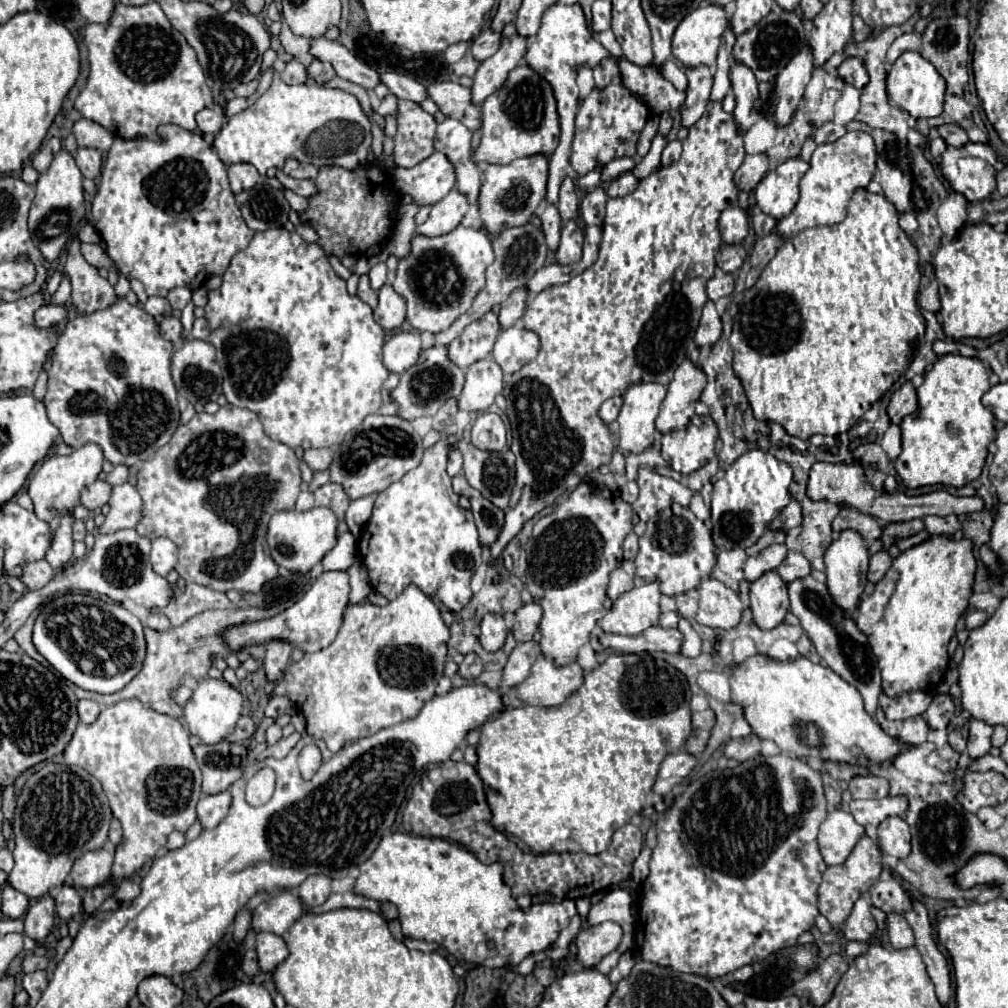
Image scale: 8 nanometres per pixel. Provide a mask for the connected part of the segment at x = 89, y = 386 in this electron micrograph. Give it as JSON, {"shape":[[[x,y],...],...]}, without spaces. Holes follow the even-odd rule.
{"shape":[[[117,299],[107,309],[99,309],[89,315],[77,315],[59,335],[51,357],[51,367],[47,371],[49,383],[43,403],[49,421],[59,429],[69,447],[77,449],[93,441],[101,445],[105,459],[109,459],[113,465],[131,467],[151,459],[155,451],[171,439],[171,433],[175,433],[179,425],[177,389],[171,379],[171,355],[173,343],[159,335],[157,321],[139,305],[129,305],[125,299]],[[107,385],[113,389],[115,399],[105,395]]]}

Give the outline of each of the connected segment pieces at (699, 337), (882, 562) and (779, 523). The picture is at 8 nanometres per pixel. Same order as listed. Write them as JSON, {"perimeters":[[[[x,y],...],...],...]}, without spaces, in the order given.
{"perimeters":[[[[707,301],[705,307],[703,307],[703,317],[701,317],[701,323],[695,331],[695,343],[699,347],[707,345],[707,343],[715,343],[721,335],[721,319],[715,311],[715,303],[713,301]]],[[[879,551],[875,553],[869,559],[869,581],[871,583],[877,583],[881,577],[884,577],[888,569],[892,564],[893,559],[885,553],[885,551]]],[[[791,501],[779,515],[775,521],[771,521],[769,529],[775,529],[775,531],[783,531],[787,533],[789,529],[801,525],[801,505],[797,501]]]]}

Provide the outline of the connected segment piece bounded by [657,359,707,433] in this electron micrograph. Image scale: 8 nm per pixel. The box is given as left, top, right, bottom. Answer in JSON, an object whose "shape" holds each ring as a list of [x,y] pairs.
{"shape":[[[685,359],[679,365],[657,417],[659,433],[669,433],[671,429],[683,429],[687,425],[695,413],[695,403],[699,401],[705,383],[707,377],[703,369],[699,369],[691,359]]]}

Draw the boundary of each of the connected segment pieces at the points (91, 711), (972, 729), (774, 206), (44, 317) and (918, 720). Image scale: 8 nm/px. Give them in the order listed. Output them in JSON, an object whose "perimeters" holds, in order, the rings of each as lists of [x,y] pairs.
{"perimeters":[[[[87,699],[79,701],[77,709],[79,709],[79,719],[81,719],[81,723],[87,723],[87,725],[93,723],[93,721],[99,717],[99,713],[101,713],[101,707],[99,707],[95,701],[87,701]]],[[[971,719],[971,723],[969,723],[969,741],[967,741],[967,753],[969,753],[971,759],[979,759],[979,757],[989,753],[991,733],[993,733],[991,725],[987,725],[983,721],[977,721],[977,719]]],[[[795,157],[781,163],[775,171],[769,171],[755,189],[759,209],[777,221],[787,217],[799,199],[799,179],[807,169],[809,163]]],[[[47,303],[47,305],[43,305],[43,307],[35,313],[35,323],[37,323],[37,327],[47,329],[47,327],[57,325],[57,323],[63,321],[65,317],[67,317],[67,307],[65,307],[65,305],[51,305],[51,303]]],[[[913,717],[903,723],[901,733],[899,733],[899,741],[905,745],[921,745],[921,743],[925,743],[927,733],[929,733],[927,721],[923,717]]]]}

